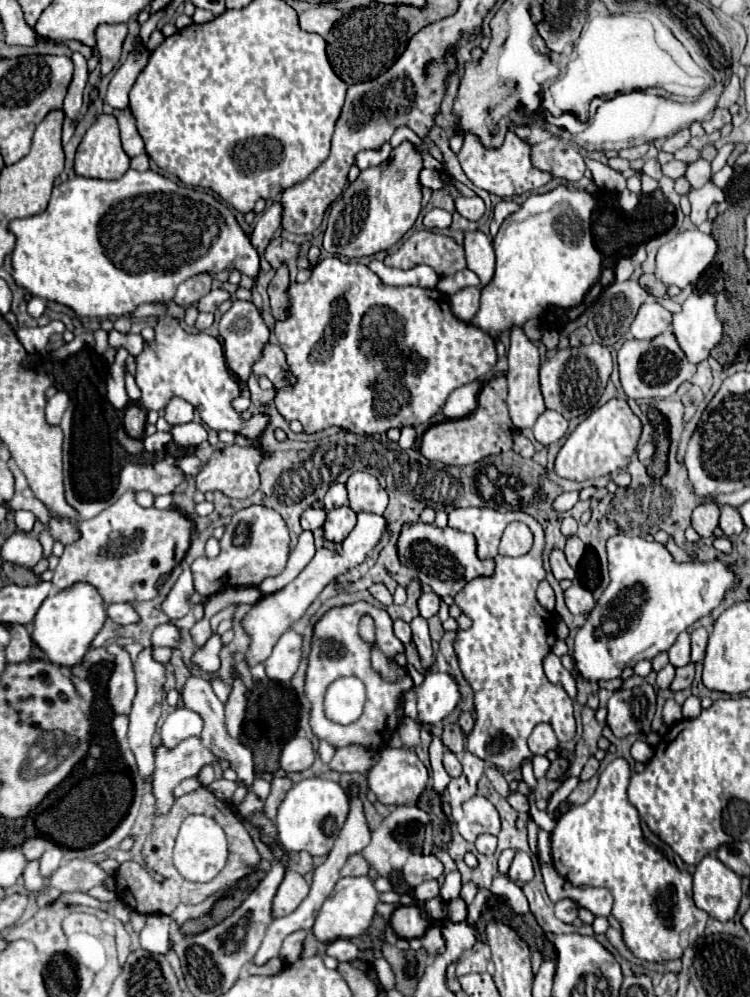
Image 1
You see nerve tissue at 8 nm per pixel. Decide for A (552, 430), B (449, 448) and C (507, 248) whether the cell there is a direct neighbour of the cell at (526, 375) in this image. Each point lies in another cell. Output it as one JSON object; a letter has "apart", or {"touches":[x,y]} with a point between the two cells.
{"A":{"touches":[537,417]},"B":{"touches":[507,405]},"C":{"touches":[513,325]}}

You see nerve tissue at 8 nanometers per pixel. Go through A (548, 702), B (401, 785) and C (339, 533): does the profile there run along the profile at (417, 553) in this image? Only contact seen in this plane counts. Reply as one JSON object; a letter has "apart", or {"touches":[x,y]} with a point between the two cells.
{"A":{"touches":[477,556]},"B":"apart","C":"apart"}

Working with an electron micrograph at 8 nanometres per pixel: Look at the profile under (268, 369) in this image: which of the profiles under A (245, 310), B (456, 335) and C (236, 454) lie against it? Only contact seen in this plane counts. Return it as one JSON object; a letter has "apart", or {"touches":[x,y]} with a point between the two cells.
{"A":{"touches":[259,358]},"B":{"touches":[287,368]},"C":"apart"}

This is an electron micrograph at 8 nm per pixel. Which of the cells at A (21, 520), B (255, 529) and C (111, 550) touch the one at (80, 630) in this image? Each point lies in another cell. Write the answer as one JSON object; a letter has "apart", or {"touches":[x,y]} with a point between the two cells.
{"A":"apart","B":"apart","C":{"touches":[90,585]}}

